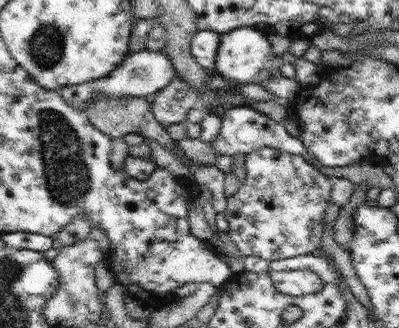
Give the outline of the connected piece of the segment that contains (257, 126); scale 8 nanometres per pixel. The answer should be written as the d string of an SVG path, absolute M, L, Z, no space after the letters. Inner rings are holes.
M241 105L232 108L226 107L221 112L221 127L219 134L215 136L211 146L218 155L234 156L236 153L258 151L261 147L273 147L276 150L289 152L293 155L302 156L309 164L315 164L316 158L306 149L301 138L291 135L287 128L263 113L249 106Z

